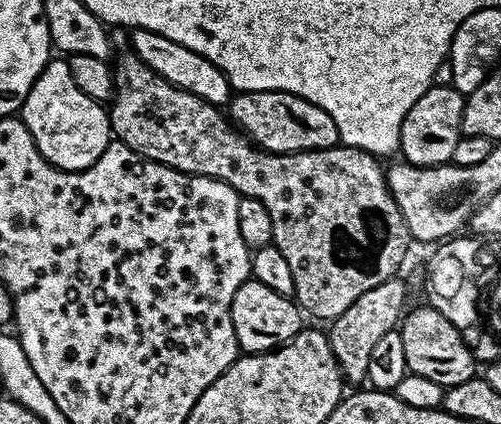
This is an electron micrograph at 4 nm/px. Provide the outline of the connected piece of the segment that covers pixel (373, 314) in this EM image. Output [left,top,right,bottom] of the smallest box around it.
[329,275,407,386]

